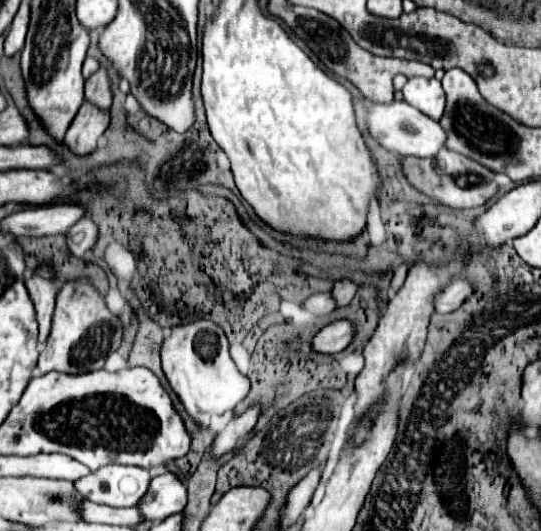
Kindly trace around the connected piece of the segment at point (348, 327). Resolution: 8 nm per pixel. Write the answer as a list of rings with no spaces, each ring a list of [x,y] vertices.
[[[334,321],[326,327],[322,327],[314,339],[312,339],[312,349],[318,353],[340,353],[348,347],[350,339],[354,335],[354,327],[348,321]]]

